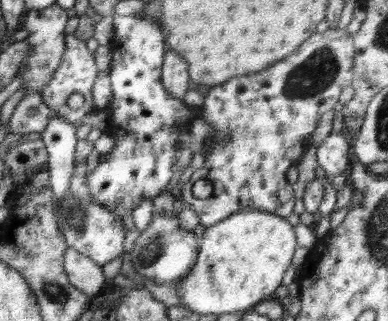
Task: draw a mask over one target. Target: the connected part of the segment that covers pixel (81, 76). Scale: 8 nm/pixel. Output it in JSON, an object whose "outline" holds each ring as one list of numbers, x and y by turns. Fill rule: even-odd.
{"outline":[[68,34,66,45,67,48,65,54,62,56,62,62,59,63,58,70,54,72,51,80,42,90,42,96,52,115,59,116,61,120,67,120,69,124,78,125,81,118,91,114,91,110,95,108,91,88,93,88,95,78,97,78,100,71,97,69,97,65,95,65,94,53,87,49,85,41,79,40,75,35],[72,94,80,94,83,96,85,99,83,106,79,106,79,108,70,108,67,105,67,101]]}

